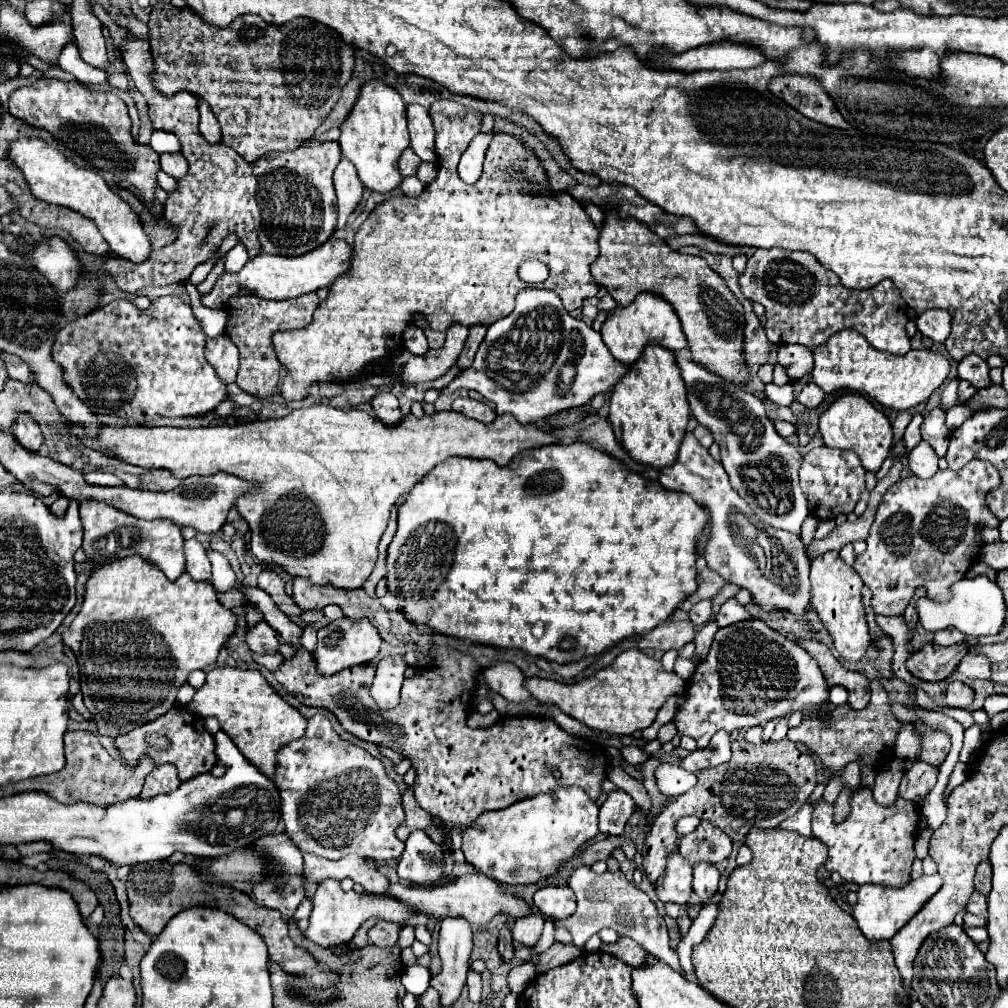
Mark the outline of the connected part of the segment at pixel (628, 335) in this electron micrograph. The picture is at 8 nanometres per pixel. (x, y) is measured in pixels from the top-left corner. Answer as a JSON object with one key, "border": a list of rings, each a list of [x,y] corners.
{"border":[[[651,291],[639,293],[635,301],[629,303],[627,307],[615,305],[613,309],[609,309],[603,321],[603,327],[601,327],[601,337],[605,345],[609,347],[609,351],[613,353],[613,357],[625,365],[631,365],[637,361],[647,341],[657,341],[659,345],[671,351],[679,351],[687,347],[687,341],[685,341],[679,317],[675,315],[675,309],[665,299],[659,299],[659,295],[651,295]]]}

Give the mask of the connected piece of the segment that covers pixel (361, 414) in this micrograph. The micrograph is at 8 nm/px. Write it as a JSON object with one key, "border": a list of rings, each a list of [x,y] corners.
{"border":[[[315,403],[315,405],[307,407],[307,409],[295,409],[293,413],[289,413],[287,417],[281,417],[281,419],[269,419],[269,421],[259,421],[257,419],[257,421],[251,421],[251,423],[245,423],[245,425],[219,425],[219,427],[197,427],[197,429],[183,429],[183,427],[141,427],[141,425],[109,427],[109,425],[105,425],[101,429],[101,435],[97,439],[85,437],[83,429],[77,427],[77,425],[73,425],[71,427],[71,433],[75,437],[79,437],[79,441],[83,445],[87,445],[87,447],[91,447],[95,451],[101,451],[105,455],[113,455],[117,459],[123,459],[127,463],[141,465],[141,467],[169,469],[177,479],[187,479],[191,475],[213,475],[217,471],[225,471],[225,473],[233,473],[233,475],[239,475],[239,477],[249,479],[249,481],[259,481],[261,483],[261,489],[253,491],[251,495],[239,497],[239,501],[235,505],[237,511],[243,515],[243,519],[251,527],[251,543],[249,543],[249,549],[257,557],[257,561],[259,563],[267,563],[267,565],[269,563],[275,563],[275,565],[283,567],[291,575],[307,577],[307,579],[311,579],[313,583],[319,583],[319,585],[331,583],[333,587],[341,587],[341,589],[355,589],[355,587],[361,587],[365,583],[365,577],[371,575],[371,571],[373,571],[373,567],[377,563],[377,545],[379,545],[381,535],[385,533],[391,507],[395,505],[395,501],[397,501],[399,495],[409,493],[415,487],[415,483],[419,483],[421,477],[427,475],[433,467],[437,467],[439,463],[443,463],[443,461],[447,461],[449,457],[455,457],[455,455],[459,455],[459,457],[475,457],[475,459],[491,459],[491,461],[495,461],[499,465],[507,465],[517,453],[521,453],[525,449],[533,449],[533,447],[555,443],[555,439],[551,435],[543,433],[535,425],[521,425],[511,415],[497,417],[493,423],[483,425],[479,421],[467,419],[465,415],[457,415],[457,411],[435,411],[433,415],[423,413],[423,417],[415,417],[413,413],[409,413],[399,423],[387,425],[387,423],[379,421],[377,417],[371,417],[365,411],[359,411],[359,409],[353,409],[353,407],[351,409],[335,409],[335,407],[327,407],[327,405],[321,405],[321,403]]]}

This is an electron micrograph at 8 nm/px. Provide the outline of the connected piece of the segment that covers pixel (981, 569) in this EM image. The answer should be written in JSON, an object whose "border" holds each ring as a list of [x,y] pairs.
{"border":[[[979,561],[979,563],[975,563],[975,565],[971,567],[971,571],[967,571],[967,577],[973,579],[973,577],[979,577],[979,575],[985,575],[985,577],[989,577],[991,581],[995,581],[997,571],[991,569],[991,567],[987,567],[983,561]]]}

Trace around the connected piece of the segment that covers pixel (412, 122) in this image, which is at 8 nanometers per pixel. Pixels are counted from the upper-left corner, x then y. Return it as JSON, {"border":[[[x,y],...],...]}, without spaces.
{"border":[[[407,105],[407,121],[411,133],[411,149],[421,161],[435,161],[435,131],[429,111],[421,105]]]}

